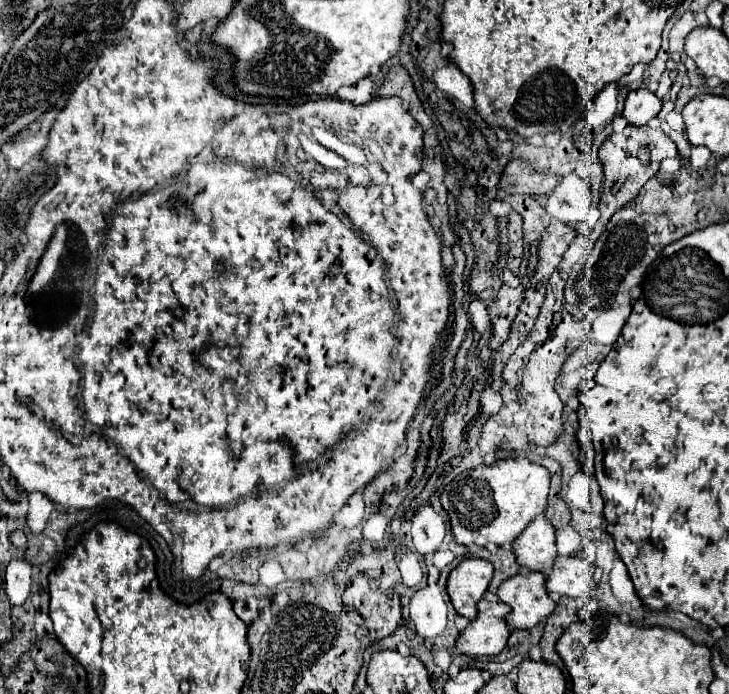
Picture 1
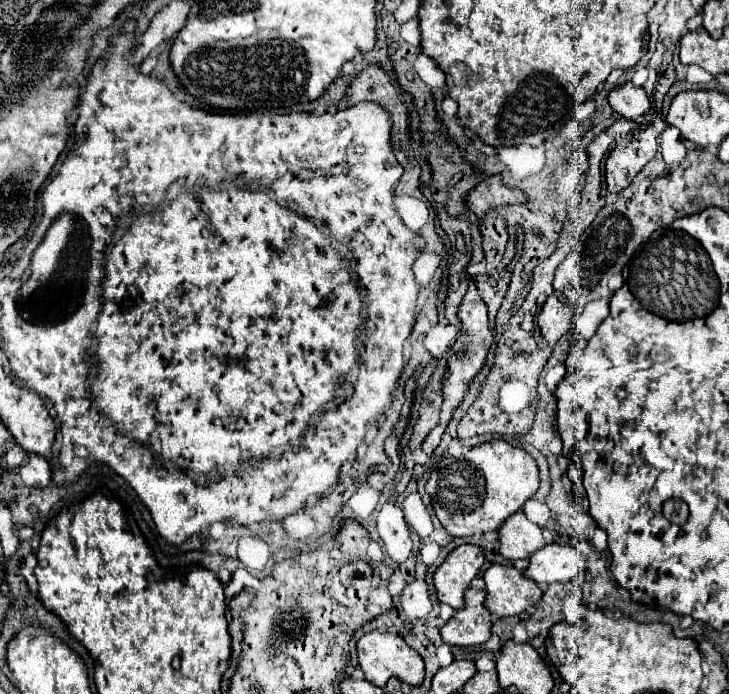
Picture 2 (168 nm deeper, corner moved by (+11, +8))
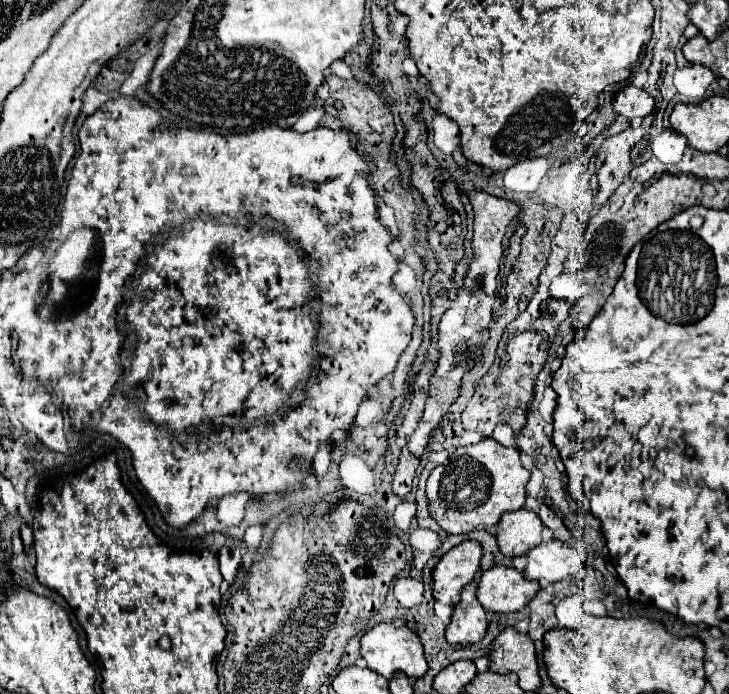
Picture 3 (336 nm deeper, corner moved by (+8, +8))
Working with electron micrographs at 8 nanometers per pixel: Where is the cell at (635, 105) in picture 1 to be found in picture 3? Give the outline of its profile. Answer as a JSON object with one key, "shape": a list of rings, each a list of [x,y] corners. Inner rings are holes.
{"shape":[[[631,84],[623,88],[613,100],[613,110],[629,120],[635,116],[645,118],[653,110],[653,106],[655,106],[653,98],[643,88],[635,88]]]}

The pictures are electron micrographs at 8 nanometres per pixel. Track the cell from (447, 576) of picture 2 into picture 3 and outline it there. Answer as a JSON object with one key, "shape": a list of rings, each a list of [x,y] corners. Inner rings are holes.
{"shape":[[[465,540],[453,546],[441,556],[433,570],[433,596],[435,600],[455,606],[465,584],[469,584],[479,570],[481,544],[475,540]]]}

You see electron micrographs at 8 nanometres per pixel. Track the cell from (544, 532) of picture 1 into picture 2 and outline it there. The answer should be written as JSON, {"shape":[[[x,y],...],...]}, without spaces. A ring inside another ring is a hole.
{"shape":[[[522,510],[512,514],[500,528],[500,554],[508,560],[530,558],[536,550],[544,548],[542,528],[526,518]]]}

